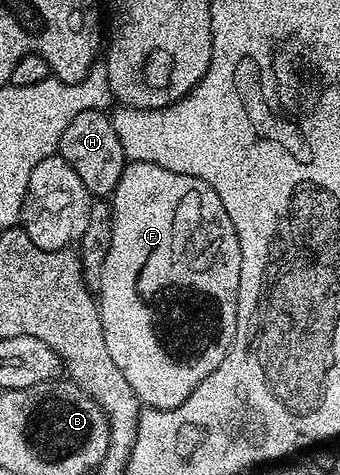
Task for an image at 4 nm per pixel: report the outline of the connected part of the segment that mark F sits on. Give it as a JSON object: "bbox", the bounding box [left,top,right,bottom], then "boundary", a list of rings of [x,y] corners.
{"bbox":[99,162,241,409],"boundary":[[[126,162],[123,177],[119,177],[119,185],[115,185],[111,196],[111,241],[107,249],[107,257],[101,266],[99,284],[99,306],[103,321],[103,341],[107,341],[107,353],[111,353],[111,361],[119,365],[123,377],[127,377],[131,389],[139,397],[145,407],[155,409],[175,409],[195,393],[199,381],[211,377],[215,369],[219,369],[223,357],[231,349],[231,341],[237,328],[237,294],[239,293],[239,269],[241,268],[241,250],[239,237],[235,233],[235,225],[231,225],[231,217],[227,217],[227,209],[223,209],[223,201],[219,201],[219,193],[207,185],[199,177],[191,177],[187,173],[171,173],[171,169],[163,169],[154,163]]]}

